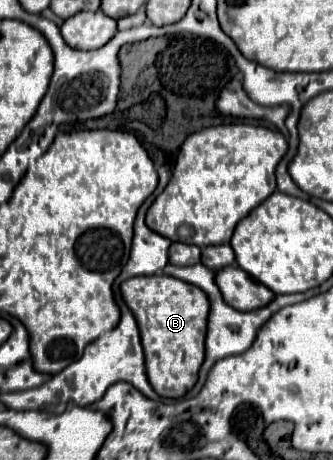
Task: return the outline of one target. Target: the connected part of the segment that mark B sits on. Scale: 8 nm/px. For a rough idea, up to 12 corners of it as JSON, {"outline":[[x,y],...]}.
{"outline":[[168,275],[120,293],[138,323],[146,375],[184,397],[204,361],[206,293]]}

